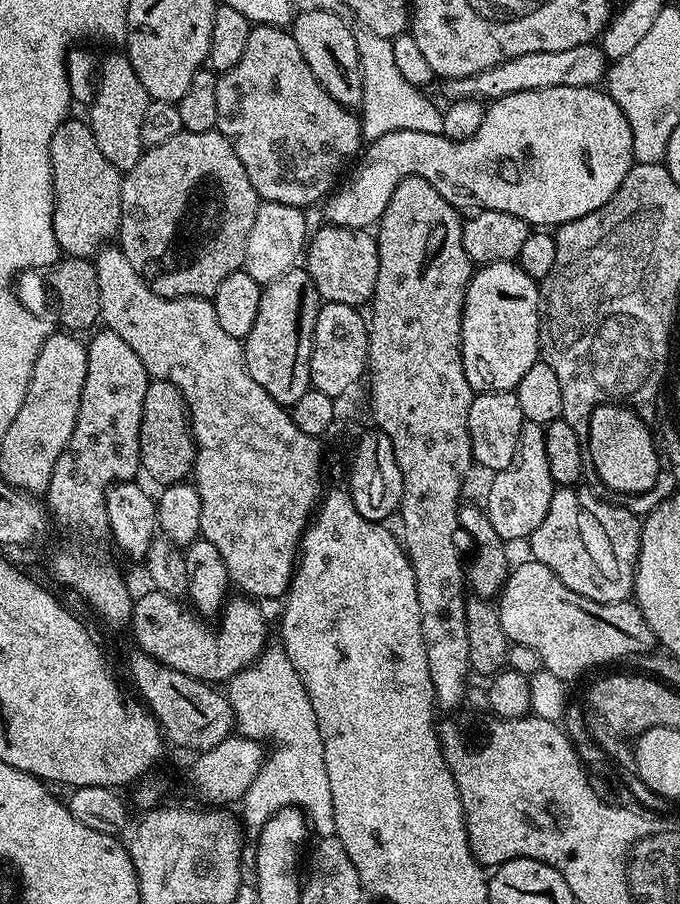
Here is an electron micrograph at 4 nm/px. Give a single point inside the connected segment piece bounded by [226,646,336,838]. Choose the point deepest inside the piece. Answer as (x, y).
(268, 701)

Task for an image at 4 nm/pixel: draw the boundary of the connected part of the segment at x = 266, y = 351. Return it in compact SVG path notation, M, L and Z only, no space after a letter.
M300 266L291 268L286 274L282 274L282 278L263 285L258 302L258 318L254 318L254 326L250 326L250 334L244 337L242 343L250 378L254 378L254 381L270 394L274 402L285 406L294 405L298 402L298 398L302 398L302 394L306 394L312 388L310 354L314 326L320 313L321 303L320 295L310 274Z

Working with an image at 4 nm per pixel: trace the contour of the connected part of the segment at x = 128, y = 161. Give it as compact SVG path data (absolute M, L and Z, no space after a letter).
M126 58L108 60L99 65L100 81L98 94L90 106L90 123L94 142L98 142L98 150L122 174L129 172L136 165L138 158L146 146L142 142L142 117L146 115L146 106L150 99L146 86L138 82L138 74L134 74L134 66Z

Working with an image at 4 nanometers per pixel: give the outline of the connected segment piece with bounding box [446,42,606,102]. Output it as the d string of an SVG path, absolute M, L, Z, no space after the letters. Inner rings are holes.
M593 42L582 46L570 46L570 50L546 50L538 54L522 54L518 58L510 58L490 70L482 70L473 76L463 76L457 80L448 80L449 97L452 100L480 99L485 102L501 100L503 96L518 94L522 90L542 90L554 86L578 86L579 88L597 87L606 76L606 57L599 43Z

